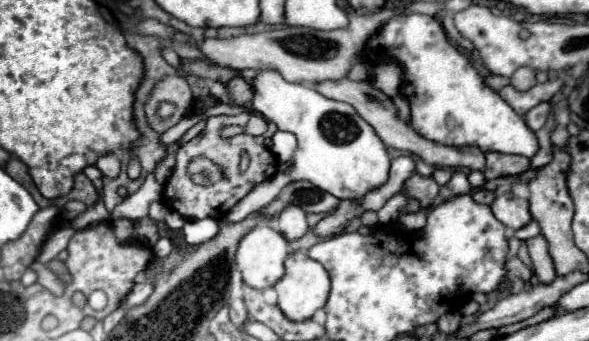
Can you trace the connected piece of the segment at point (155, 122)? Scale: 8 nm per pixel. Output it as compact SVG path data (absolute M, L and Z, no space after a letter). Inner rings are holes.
M164 76L156 82L146 106L144 106L144 114L150 122L150 126L156 132L166 132L170 130L174 124L178 124L184 116L188 116L192 110L192 90L190 84L186 82L186 78L182 76ZM160 102L172 102L176 104L176 112L170 120L160 120L156 116L156 108Z

